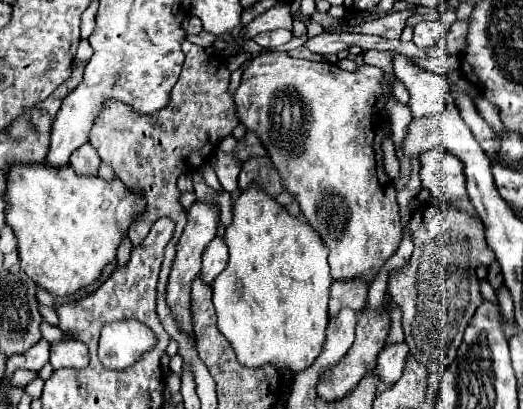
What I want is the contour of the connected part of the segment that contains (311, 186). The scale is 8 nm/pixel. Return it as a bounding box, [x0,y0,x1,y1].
[233,52,403,284]

